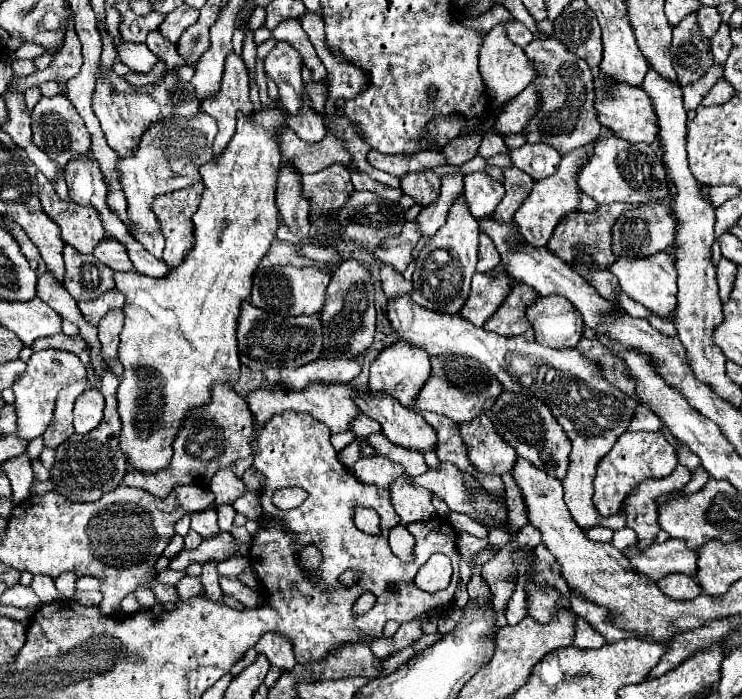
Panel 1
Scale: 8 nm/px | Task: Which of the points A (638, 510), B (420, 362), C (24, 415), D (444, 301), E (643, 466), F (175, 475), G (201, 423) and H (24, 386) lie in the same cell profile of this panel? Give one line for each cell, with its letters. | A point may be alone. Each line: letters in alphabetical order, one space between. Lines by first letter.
A
B
C H
D
E
F G

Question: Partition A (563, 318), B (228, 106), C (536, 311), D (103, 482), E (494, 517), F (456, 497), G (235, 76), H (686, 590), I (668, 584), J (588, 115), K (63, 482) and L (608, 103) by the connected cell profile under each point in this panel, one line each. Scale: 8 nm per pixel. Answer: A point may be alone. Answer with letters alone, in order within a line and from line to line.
A C
B G
D K
E F
H I
J
L

